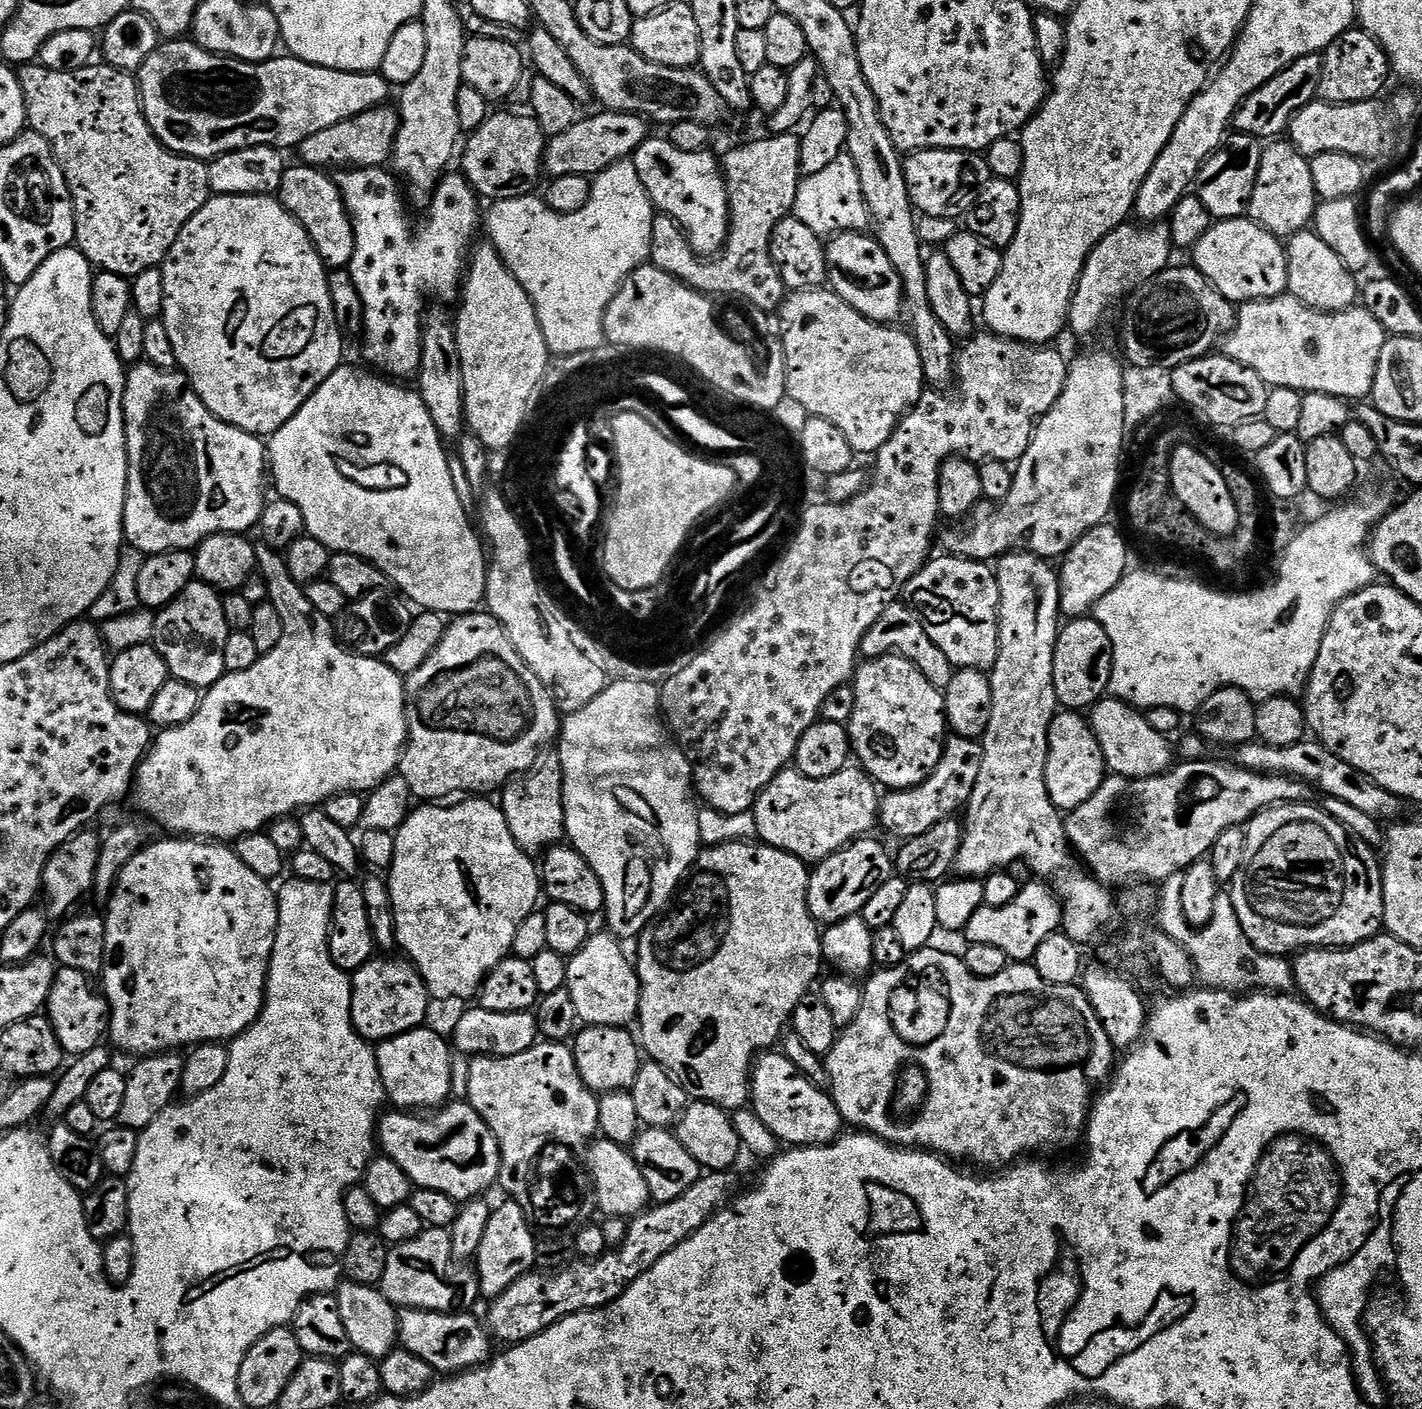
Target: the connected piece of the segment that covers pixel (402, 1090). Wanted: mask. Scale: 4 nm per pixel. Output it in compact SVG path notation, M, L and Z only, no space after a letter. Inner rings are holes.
M421 1026L406 1034L398 1034L375 1045L376 1061L384 1094L400 1110L435 1110L449 1103L454 1075L453 1049L429 1026Z

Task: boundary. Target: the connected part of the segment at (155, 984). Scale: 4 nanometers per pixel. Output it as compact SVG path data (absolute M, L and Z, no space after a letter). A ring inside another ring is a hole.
M164 838L168 840L160 840L149 843L140 849L140 853L136 855L132 861L122 870L122 874L116 883L116 889L112 891L112 899L106 905L106 915L104 916L104 929L106 930L106 954L104 955L104 970L102 973L102 981L104 980L103 995L106 997L108 1011L110 1013L110 1040L117 1044L124 1052L133 1052L136 1058L143 1058L153 1054L164 1054L169 1050L180 1050L183 1044L187 1046L195 1046L197 1044L207 1044L209 1042L231 1042L236 1037L241 1036L251 1024L256 1023L260 1012L264 1009L264 997L268 987L268 964L272 960L272 951L274 950L274 938L278 930L278 906L280 901L277 893L274 891L273 885L267 880L258 878L258 874L254 874L254 870L250 870L250 866L246 866L246 862L242 862L242 858L238 858L238 854L227 843L209 842L203 838Z

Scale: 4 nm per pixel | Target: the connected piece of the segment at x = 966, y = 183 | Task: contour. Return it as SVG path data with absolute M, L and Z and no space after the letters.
M935 148L905 155L903 162L906 190L912 199L912 207L921 217L929 216L932 220L956 220L959 216L960 219L967 217L976 201L981 199L983 192L980 191L987 186L988 180L993 179L987 159L978 152L959 152L949 148Z

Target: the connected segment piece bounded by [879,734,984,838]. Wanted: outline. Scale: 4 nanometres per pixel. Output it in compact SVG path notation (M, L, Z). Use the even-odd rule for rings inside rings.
M955 734L949 735L944 741L942 758L938 762L938 766L930 774L930 778L926 778L926 782L922 782L917 788L889 791L888 796L885 795L881 799L879 823L882 828L884 824L886 831L897 832L900 838L907 838L918 834L926 834L926 830L930 830L930 826L955 817L957 815L956 811L959 808L961 811L967 805L970 794L974 790L974 782L978 782L978 770L982 770L983 757L984 750L980 740L962 738Z

